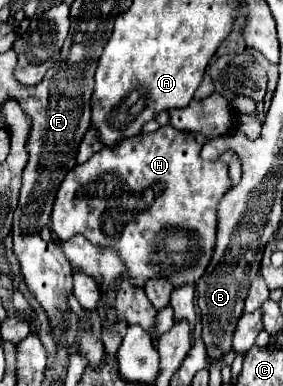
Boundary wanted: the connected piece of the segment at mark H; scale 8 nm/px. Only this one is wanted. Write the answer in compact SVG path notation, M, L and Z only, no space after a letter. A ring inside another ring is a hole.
M164 125L154 133L140 133L132 139L122 139L112 147L102 147L86 163L70 169L60 183L52 211L52 231L60 239L82 233L98 247L112 247L124 263L128 263L134 285L142 287L156 275L168 277L172 285L196 283L212 257L216 205L224 191L230 189L228 167L220 161L200 159L198 151L204 141L206 139L200 133L186 133Z

